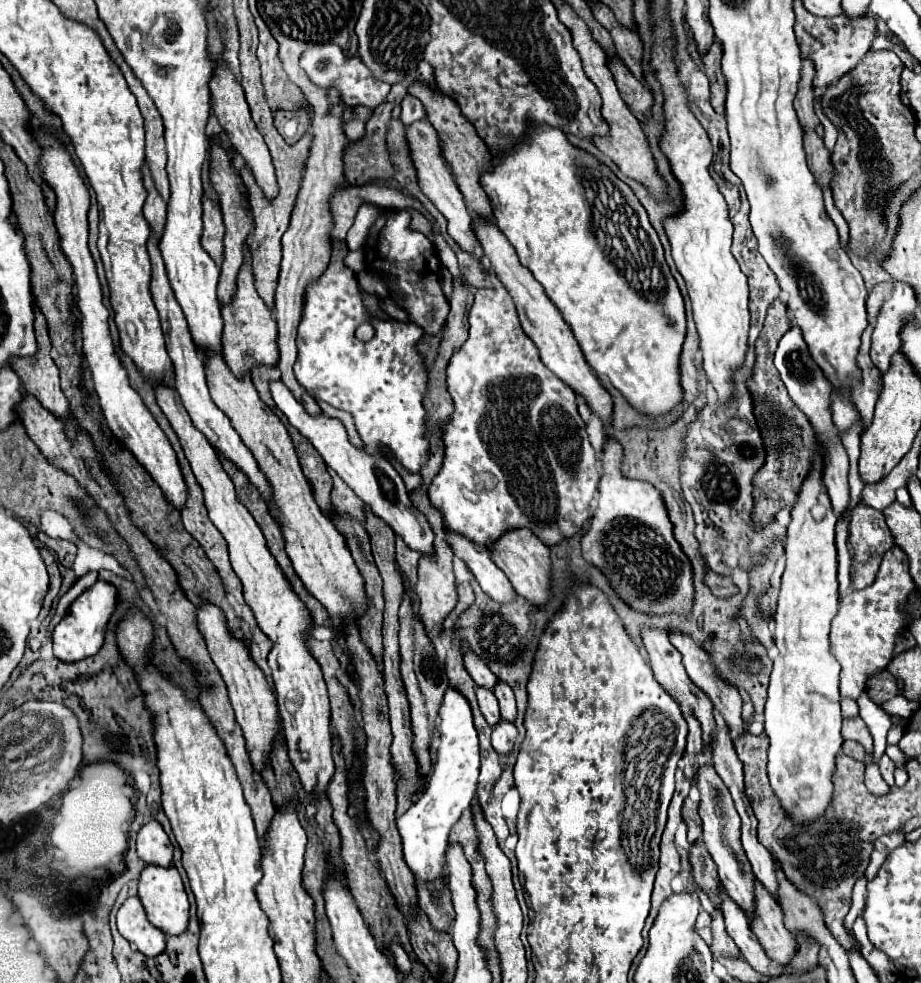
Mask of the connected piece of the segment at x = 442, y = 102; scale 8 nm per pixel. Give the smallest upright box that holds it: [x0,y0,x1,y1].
[408,82,494,218]

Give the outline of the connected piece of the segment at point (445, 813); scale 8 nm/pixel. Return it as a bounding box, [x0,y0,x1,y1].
[396,686,480,882]

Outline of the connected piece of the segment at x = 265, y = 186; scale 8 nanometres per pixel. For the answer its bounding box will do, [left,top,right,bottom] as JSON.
[210,62,278,200]

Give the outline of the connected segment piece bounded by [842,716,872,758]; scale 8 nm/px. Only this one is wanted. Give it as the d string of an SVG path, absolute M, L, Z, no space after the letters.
M860 716L854 720L844 720L842 736L844 736L844 740L852 738L852 740L860 742L868 750L868 756L872 758L872 736L870 736L870 732L868 732L868 728Z

